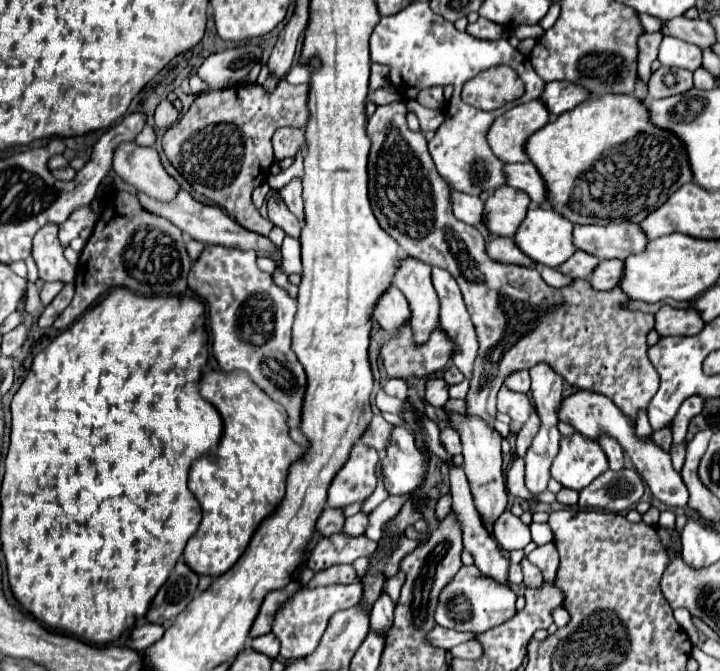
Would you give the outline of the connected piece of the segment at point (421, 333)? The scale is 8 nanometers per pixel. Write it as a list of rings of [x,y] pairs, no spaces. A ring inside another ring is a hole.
[[[406,258],[392,280],[392,286],[398,286],[410,304],[412,334],[416,344],[424,344],[440,326],[440,302],[432,286],[430,270],[432,268],[428,264]]]

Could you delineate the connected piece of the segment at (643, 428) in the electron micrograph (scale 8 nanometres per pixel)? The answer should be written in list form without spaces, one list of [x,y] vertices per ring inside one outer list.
[[[644,412],[638,414],[638,426],[636,426],[636,430],[638,430],[638,438],[650,438],[650,434],[652,434],[652,426],[650,426],[648,416]]]

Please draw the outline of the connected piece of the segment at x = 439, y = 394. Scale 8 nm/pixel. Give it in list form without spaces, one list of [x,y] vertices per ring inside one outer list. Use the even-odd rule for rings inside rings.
[[[432,378],[426,382],[426,400],[432,406],[442,408],[448,402],[448,384],[442,378]]]

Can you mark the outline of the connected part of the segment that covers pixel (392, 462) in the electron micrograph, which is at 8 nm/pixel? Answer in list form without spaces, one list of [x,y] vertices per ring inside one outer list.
[[[396,426],[382,458],[384,488],[390,496],[412,494],[426,472],[428,458],[418,450],[414,434]]]

